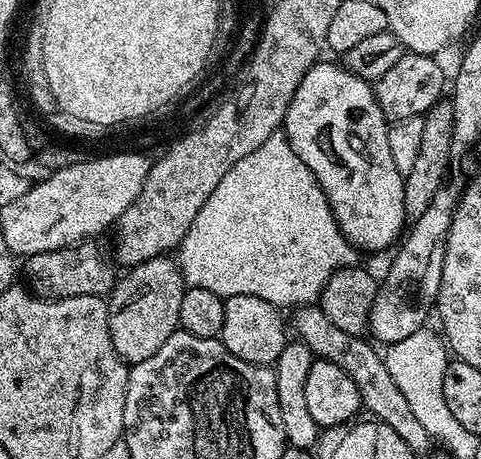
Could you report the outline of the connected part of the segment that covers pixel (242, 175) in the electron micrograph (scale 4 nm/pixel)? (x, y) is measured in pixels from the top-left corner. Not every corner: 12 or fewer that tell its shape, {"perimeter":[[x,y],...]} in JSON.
{"perimeter":[[285,131],[176,249],[189,287],[313,305],[359,249]]}

